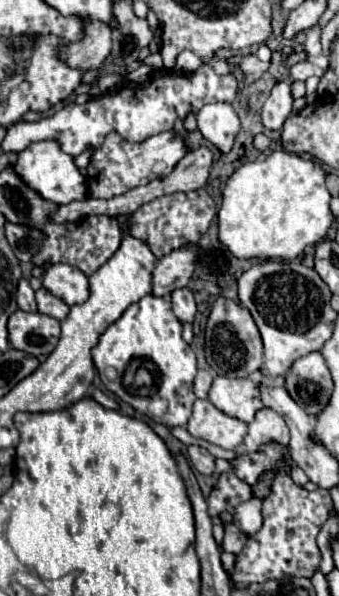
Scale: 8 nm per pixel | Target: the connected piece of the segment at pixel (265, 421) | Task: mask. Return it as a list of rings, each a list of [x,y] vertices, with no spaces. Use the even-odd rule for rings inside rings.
[[[263,407],[261,411],[257,411],[253,423],[249,423],[249,433],[243,439],[243,451],[253,453],[271,443],[287,445],[289,427],[281,415],[277,415],[269,407]]]

